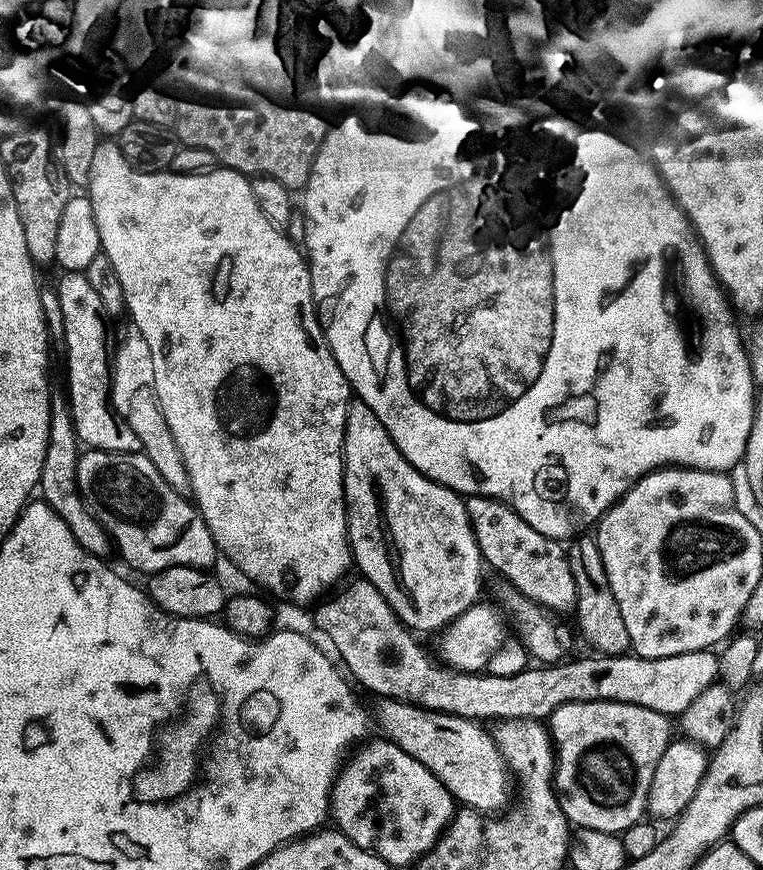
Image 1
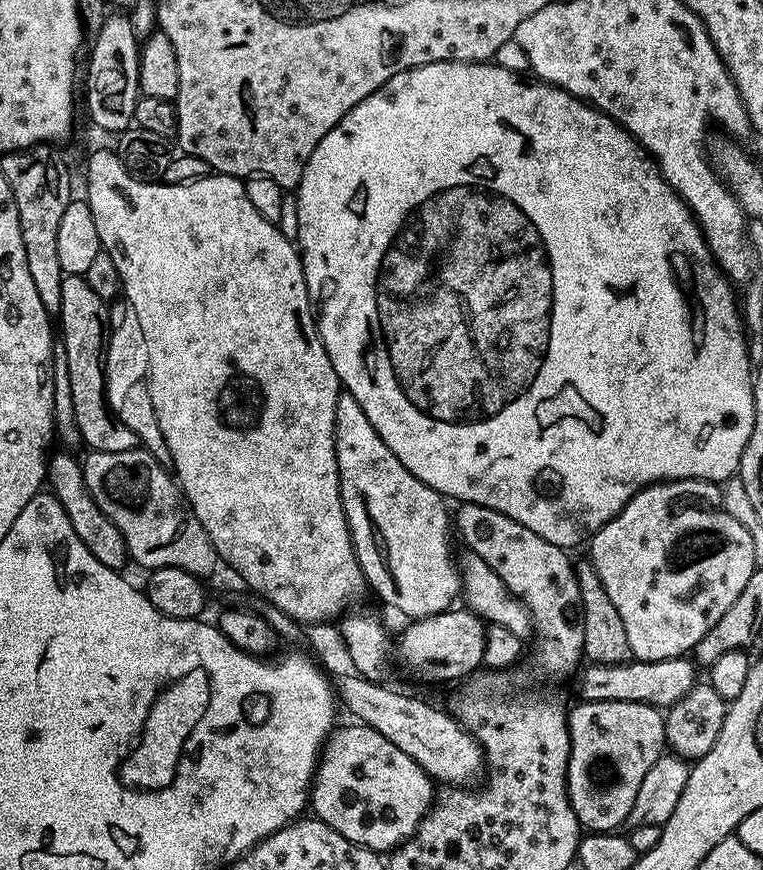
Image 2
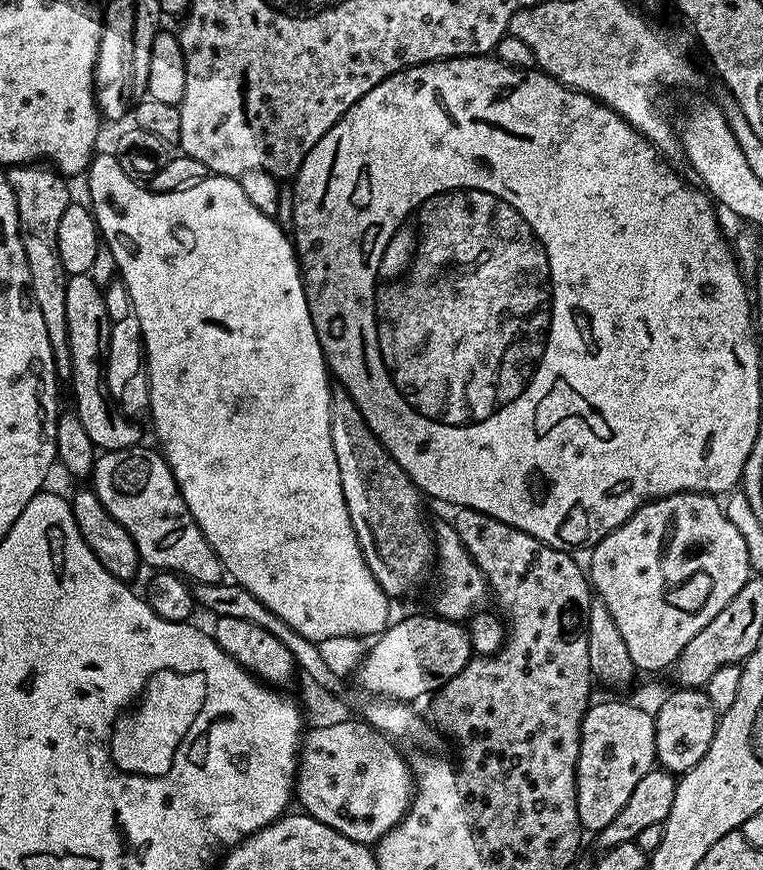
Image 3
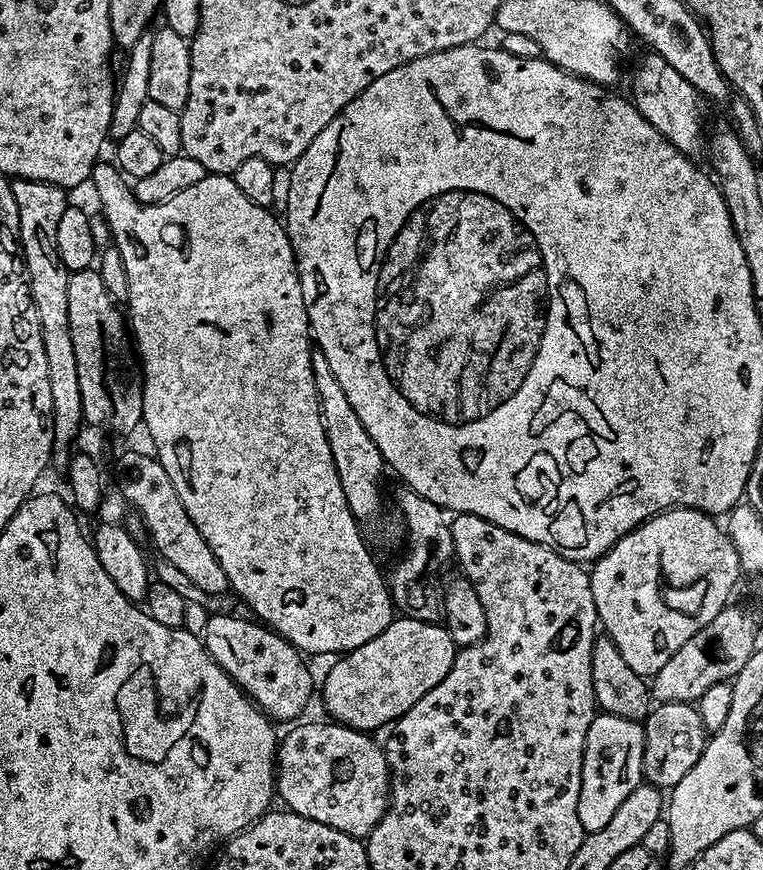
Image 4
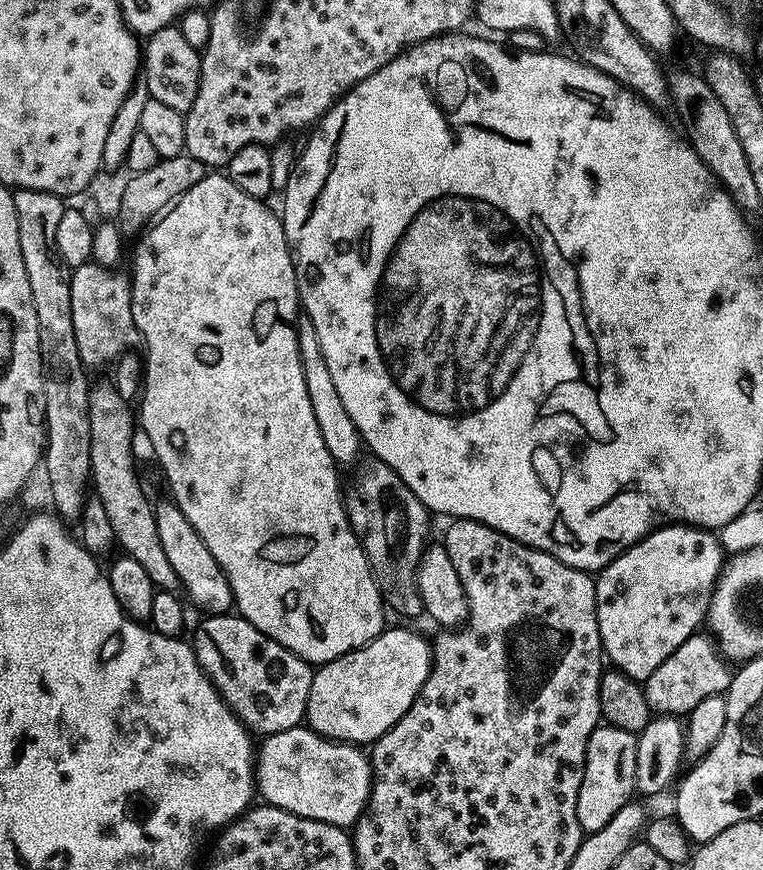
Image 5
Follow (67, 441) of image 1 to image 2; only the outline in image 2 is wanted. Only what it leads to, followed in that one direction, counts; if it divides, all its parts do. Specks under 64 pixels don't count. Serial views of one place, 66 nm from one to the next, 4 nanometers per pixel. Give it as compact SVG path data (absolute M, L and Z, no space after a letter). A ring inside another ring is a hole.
M56 451L51 453L48 461L46 480L50 485L52 495L62 506L62 510L66 510L66 518L70 518L70 522L74 526L74 534L78 534L78 538L82 538L86 550L90 550L90 554L94 554L94 558L98 558L98 562L102 562L102 566L117 570L123 569L123 564L129 563L130 560L128 547L118 526L114 526L114 522L110 522L110 518L106 518L106 514L102 514L98 502L94 502L94 498L86 486L83 463L79 459L75 460L76 456L71 451Z

